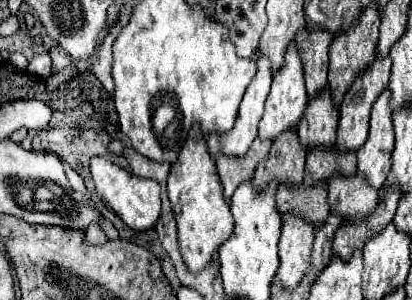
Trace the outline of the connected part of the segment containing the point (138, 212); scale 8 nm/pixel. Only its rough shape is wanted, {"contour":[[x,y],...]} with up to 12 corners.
{"contour":[[102,156],[90,160],[98,198],[134,230],[160,216],[160,184]]}

